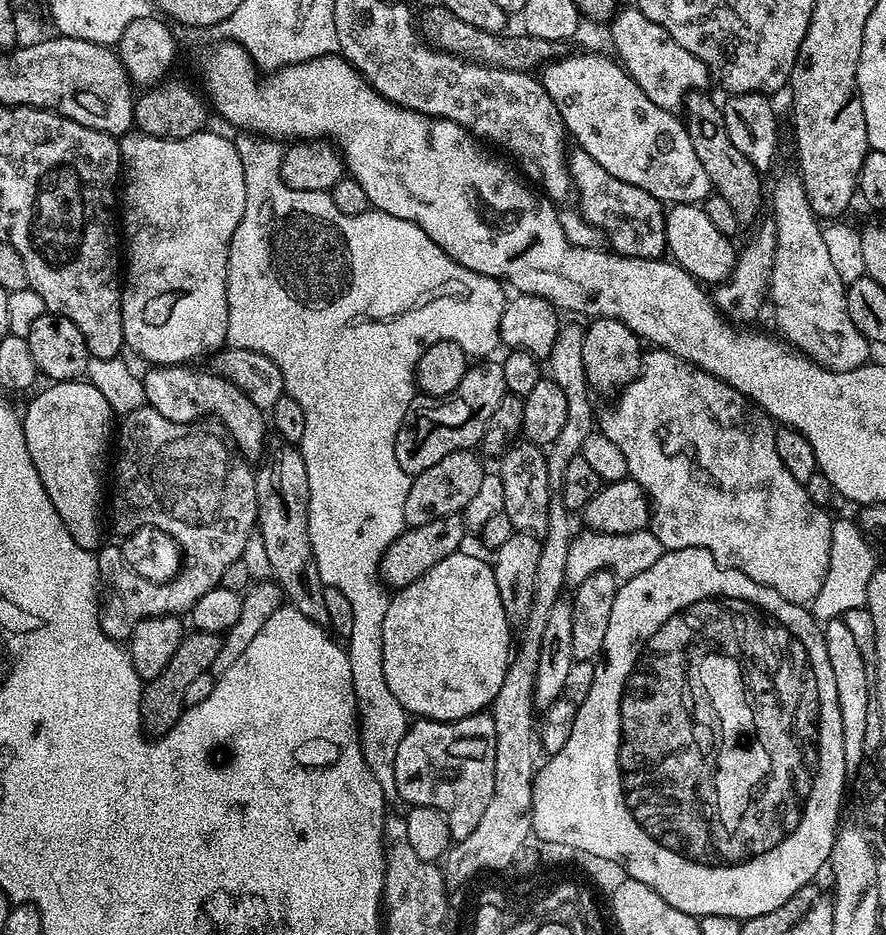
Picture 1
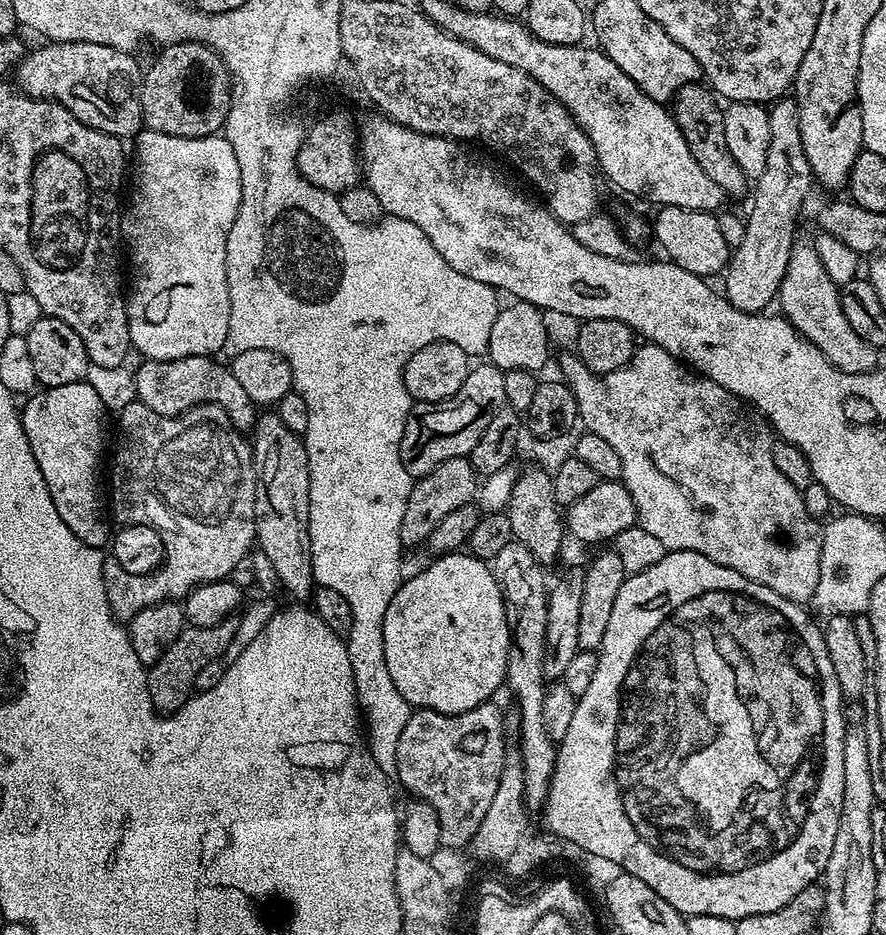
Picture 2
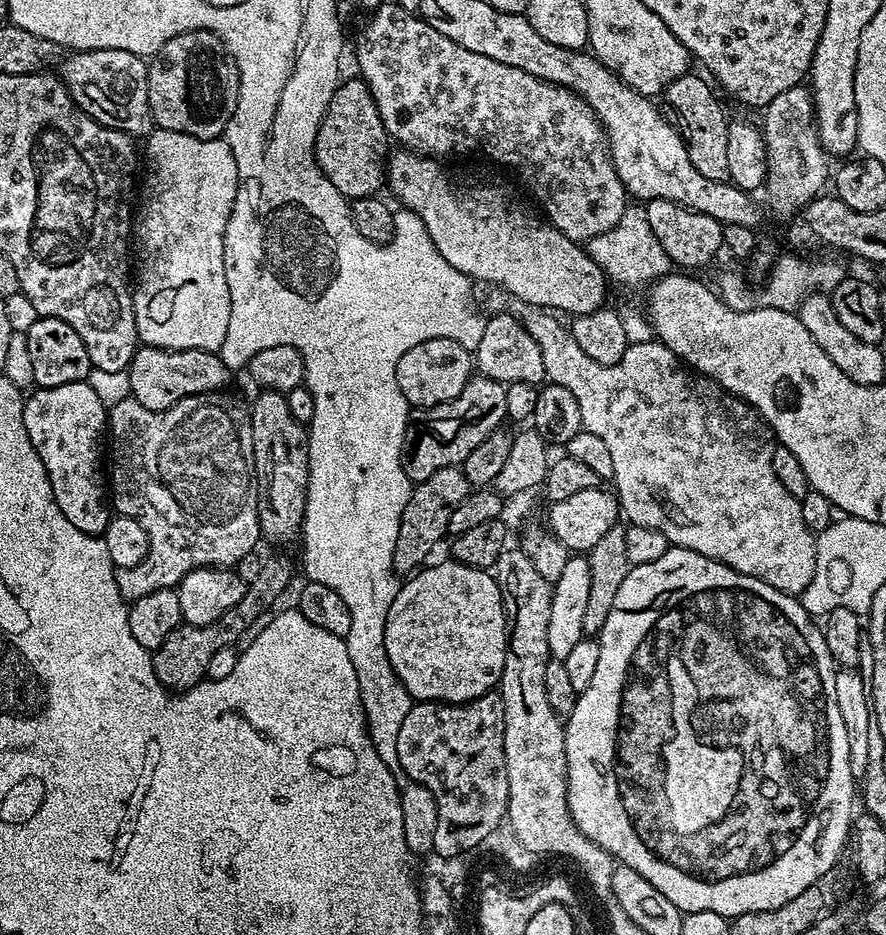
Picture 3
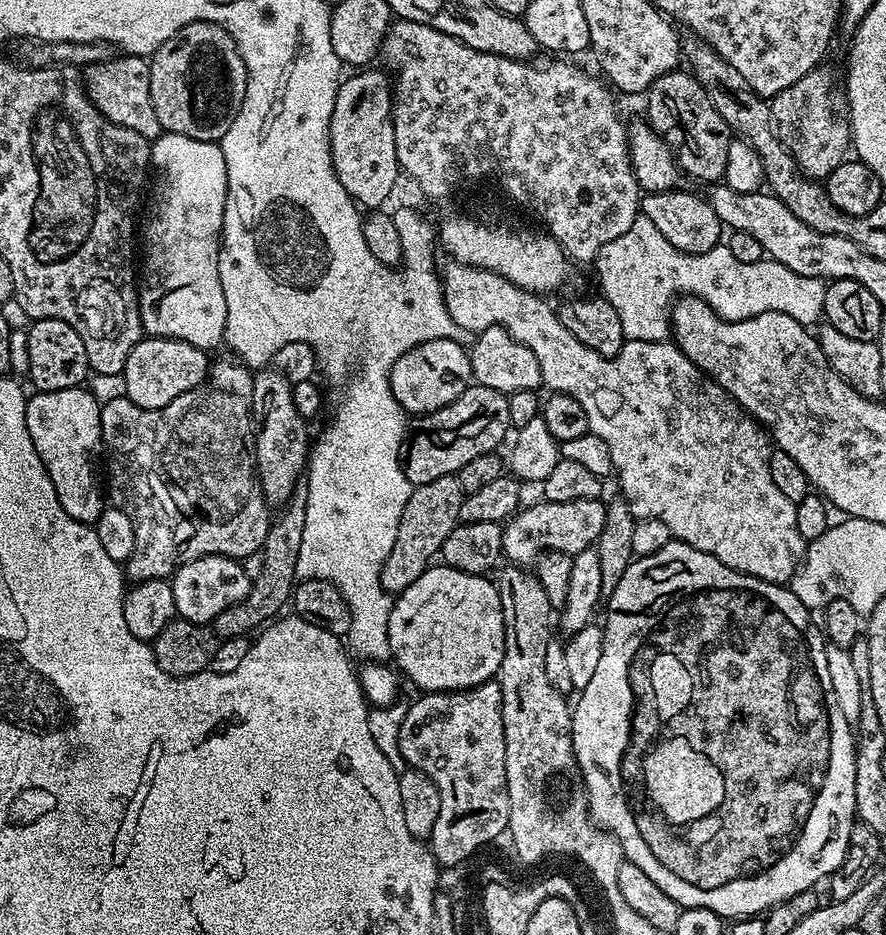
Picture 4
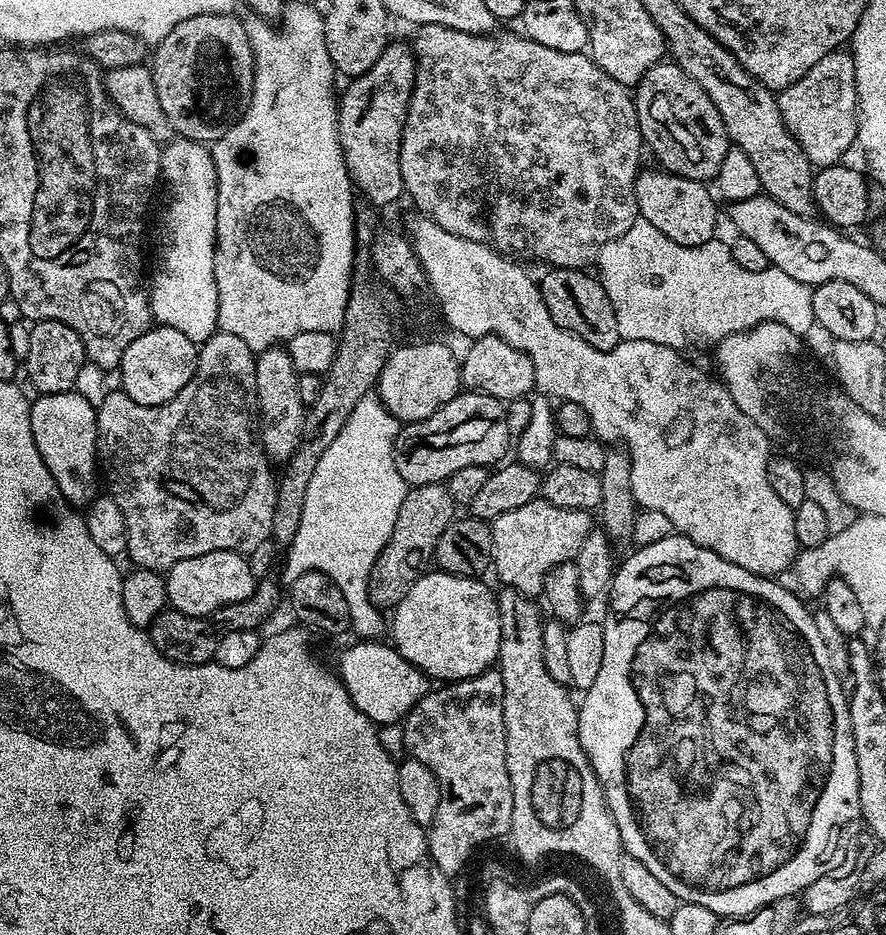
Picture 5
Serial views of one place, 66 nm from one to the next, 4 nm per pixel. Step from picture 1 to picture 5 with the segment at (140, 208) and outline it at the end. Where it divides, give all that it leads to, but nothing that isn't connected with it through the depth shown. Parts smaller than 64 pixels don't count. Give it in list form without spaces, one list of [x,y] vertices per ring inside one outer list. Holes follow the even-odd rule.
[[[173,138],[163,145],[160,171],[163,183],[168,183],[168,205],[160,216],[160,257],[156,260],[156,269],[150,272],[148,301],[157,325],[180,331],[199,346],[218,330],[218,286],[214,278],[218,190],[214,158],[199,140]]]

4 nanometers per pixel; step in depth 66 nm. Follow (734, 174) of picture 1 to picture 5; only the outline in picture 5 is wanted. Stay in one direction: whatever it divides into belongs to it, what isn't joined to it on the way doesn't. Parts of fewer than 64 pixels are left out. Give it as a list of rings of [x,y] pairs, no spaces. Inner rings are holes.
[[[674,62],[655,64],[634,86],[636,102],[636,117],[640,127],[641,141],[656,155],[656,160],[665,172],[672,172],[675,176],[685,176],[691,180],[715,181],[718,170],[722,170],[722,158],[726,158],[730,141],[726,134],[726,126],[722,122],[722,114],[718,114],[718,106],[710,102],[710,94],[686,74]]]

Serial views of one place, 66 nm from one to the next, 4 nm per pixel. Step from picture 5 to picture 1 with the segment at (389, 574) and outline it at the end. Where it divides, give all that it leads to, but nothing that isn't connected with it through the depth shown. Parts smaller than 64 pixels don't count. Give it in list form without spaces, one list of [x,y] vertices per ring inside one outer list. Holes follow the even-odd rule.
[[[475,451],[455,452],[446,454],[442,462],[434,462],[430,470],[422,470],[412,477],[410,494],[406,494],[405,525],[408,528],[422,527],[436,518],[463,513],[466,502],[470,502],[470,498],[474,498],[474,493],[482,486],[482,478],[486,474],[483,462]]]

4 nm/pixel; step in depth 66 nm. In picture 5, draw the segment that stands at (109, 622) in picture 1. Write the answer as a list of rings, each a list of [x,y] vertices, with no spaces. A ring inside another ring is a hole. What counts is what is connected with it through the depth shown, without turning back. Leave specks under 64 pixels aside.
[[[217,330],[211,338],[205,340],[203,344],[199,345],[198,355],[196,358],[196,377],[193,380],[188,380],[186,386],[182,386],[182,390],[178,390],[178,394],[174,398],[170,398],[168,404],[159,404],[158,406],[142,406],[138,402],[134,402],[128,397],[123,390],[112,390],[107,393],[108,397],[104,401],[99,401],[96,410],[96,451],[102,454],[102,480],[108,483],[106,488],[107,495],[114,498],[114,502],[118,502],[118,510],[122,512],[126,518],[126,526],[128,527],[128,551],[126,553],[127,559],[132,559],[131,562],[135,567],[145,568],[151,572],[158,572],[161,574],[167,573],[169,568],[173,568],[178,562],[182,562],[186,558],[191,556],[197,556],[198,554],[206,554],[207,552],[213,552],[214,550],[232,550],[233,552],[239,552],[241,554],[249,554],[259,545],[266,543],[270,540],[272,535],[272,527],[274,526],[274,502],[276,501],[276,482],[277,477],[274,475],[273,465],[270,463],[268,456],[264,453],[264,449],[260,446],[258,439],[258,415],[257,410],[257,386],[254,379],[254,370],[256,369],[257,353],[252,352],[246,342],[242,342],[242,338],[235,337],[234,334],[229,332],[222,332]]]

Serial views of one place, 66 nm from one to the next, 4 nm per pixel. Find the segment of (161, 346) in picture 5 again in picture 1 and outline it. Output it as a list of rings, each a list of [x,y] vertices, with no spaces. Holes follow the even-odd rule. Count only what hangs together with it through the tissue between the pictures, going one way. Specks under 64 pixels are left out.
[[[200,366],[149,367],[149,372],[143,373],[142,376],[147,396],[146,404],[158,410],[159,414],[171,422],[195,425],[201,418],[215,418],[227,433],[227,439],[235,445],[242,456],[252,462],[259,461],[266,451],[266,441],[270,436],[270,424],[266,419],[265,409],[254,406],[254,402],[250,402],[250,398],[246,398],[246,394],[242,394],[242,390],[238,390],[238,386],[234,386],[234,382],[230,382],[226,377],[207,367],[196,367]]]

